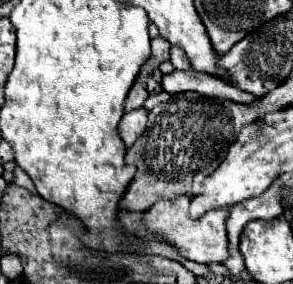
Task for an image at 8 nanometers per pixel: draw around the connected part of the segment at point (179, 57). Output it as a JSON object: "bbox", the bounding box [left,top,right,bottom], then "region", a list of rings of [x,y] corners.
{"bbox":[171,47,191,69],"region":[[[171,47],[171,63],[175,69],[191,69],[189,57],[185,57],[185,51],[181,51],[179,47]]]}

